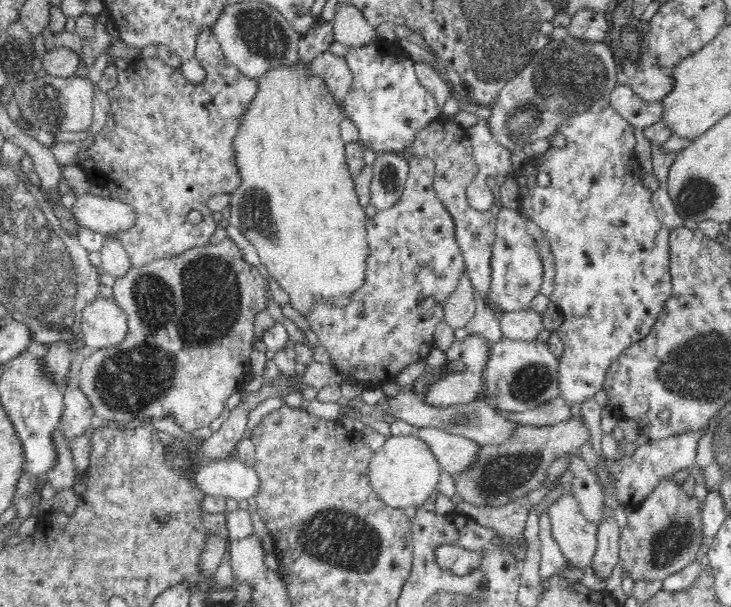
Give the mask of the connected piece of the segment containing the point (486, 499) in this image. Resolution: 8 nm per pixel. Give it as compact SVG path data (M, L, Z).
M572 416L552 426L537 427L520 423L504 444L480 445L474 464L464 472L452 476L455 492L464 502L478 507L497 507L522 498L542 485L547 477L546 470L553 460L568 453L578 454L580 446L589 440L590 430L578 417Z

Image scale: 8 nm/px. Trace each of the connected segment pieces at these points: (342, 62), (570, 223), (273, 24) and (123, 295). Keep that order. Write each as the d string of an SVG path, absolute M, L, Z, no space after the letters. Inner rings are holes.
M330 50L316 56L310 63L310 73L326 81L328 91L341 104L353 84L353 74L344 57L334 56Z
M608 100L596 101L590 110L568 118L559 127L566 137L564 148L550 148L530 158L516 172L512 171L511 152L498 144L484 122L467 129L478 172L475 178L495 178L517 174L521 207L548 238L555 258L553 293L549 300L562 312L562 325L557 333L563 342L563 355L558 360L560 396L569 404L582 404L603 388L608 367L626 348L648 337L664 304L672 296L670 275L669 232L656 217L652 193L643 186L645 173L634 152L635 128L614 111Z
M260 1L230 4L220 12L212 33L225 58L246 77L260 79L271 69L296 65L302 35L296 32L278 9Z
M226 237L219 244L208 244L206 246L194 247L185 250L181 255L156 259L146 263L144 266L131 267L115 280L113 285L113 299L117 305L127 313L128 332L121 343L95 350L89 355L85 354L80 364L80 373L75 384L88 397L93 406L98 422L102 420L114 420L117 422L130 422L130 420L144 420L149 418L174 418L174 422L184 430L192 432L204 426L214 427L227 413L228 398L245 383L246 376L251 370L250 354L252 354L252 340L254 335L254 317L258 312L266 309L266 280L260 275L256 266L244 261L240 248Z

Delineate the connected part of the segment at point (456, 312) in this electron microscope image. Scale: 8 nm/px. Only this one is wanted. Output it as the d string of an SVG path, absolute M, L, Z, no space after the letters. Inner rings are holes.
M462 272L462 280L458 282L458 288L450 298L446 298L446 324L452 329L460 329L468 326L468 322L474 316L476 300L474 300L474 287L471 278L465 272Z

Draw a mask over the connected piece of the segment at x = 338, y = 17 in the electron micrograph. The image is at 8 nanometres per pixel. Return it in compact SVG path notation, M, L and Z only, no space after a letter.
M353 4L337 6L332 23L334 41L350 48L364 47L378 39L376 28Z

